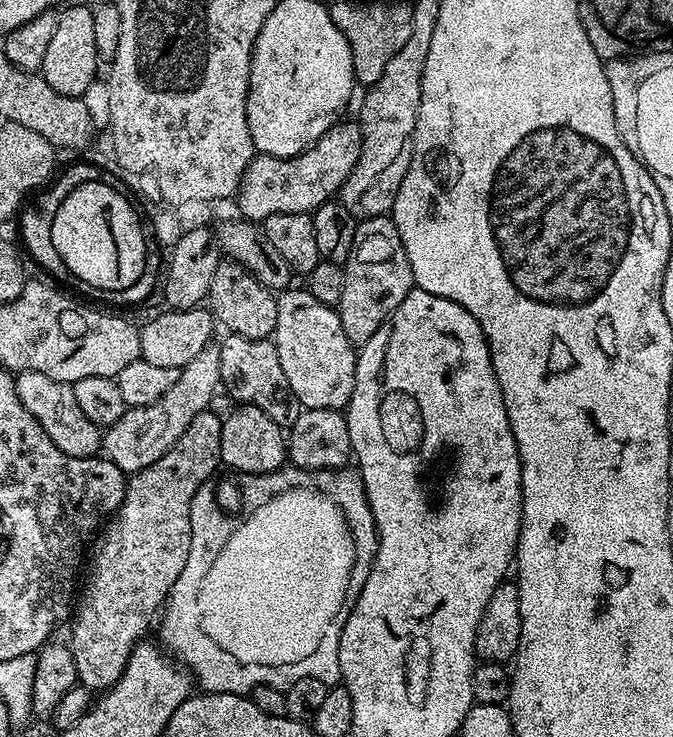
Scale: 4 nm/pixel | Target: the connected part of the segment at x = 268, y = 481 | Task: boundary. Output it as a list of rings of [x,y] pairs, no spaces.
[[[285,466],[278,472],[269,472],[267,476],[259,477],[260,504],[270,502],[275,496],[324,496],[336,512],[340,512],[340,520],[344,520],[344,532],[348,532],[348,544],[352,544],[352,564],[348,564],[348,576],[368,576],[372,569],[372,559],[376,556],[376,523],[372,517],[372,511],[368,505],[368,499],[364,493],[364,482],[360,478],[359,471],[352,472],[348,466],[335,470],[305,470],[295,466]]]

